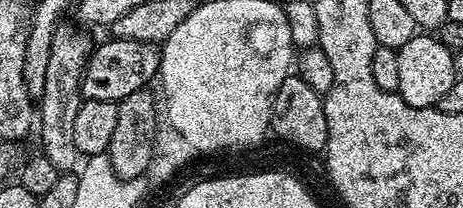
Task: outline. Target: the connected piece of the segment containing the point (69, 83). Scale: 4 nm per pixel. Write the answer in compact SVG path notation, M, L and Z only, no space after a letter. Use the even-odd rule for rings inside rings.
M59 30L51 37L49 60L43 75L43 91L37 100L37 128L39 124L39 136L43 139L42 155L47 156L53 166L57 166L60 174L74 173L81 160L79 151L72 144L73 118L77 118L81 103L83 67L87 65L92 51L93 43L83 32Z

